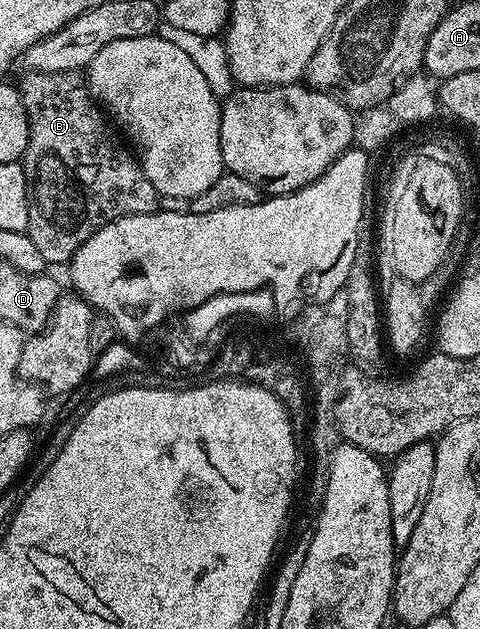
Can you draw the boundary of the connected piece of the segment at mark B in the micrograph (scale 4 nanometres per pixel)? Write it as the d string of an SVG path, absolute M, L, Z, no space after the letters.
M27 72L24 77L23 81L18 81L17 87L27 111L27 149L23 151L21 161L29 202L26 233L33 238L37 250L41 250L41 258L45 258L48 265L66 265L75 256L75 251L101 226L122 216L156 211L161 197L153 182L145 178L138 159L128 149L128 153L123 149L124 141L88 92L87 83L79 72Z

